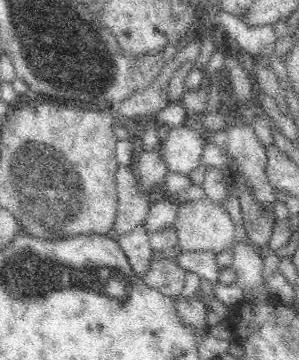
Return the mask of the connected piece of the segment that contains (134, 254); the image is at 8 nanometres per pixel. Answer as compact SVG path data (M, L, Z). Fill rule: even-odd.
M140 224L132 231L112 235L112 237L124 250L128 261L132 264L132 269L141 278L143 271L148 268L154 251L150 245L150 233L146 230L146 226Z

